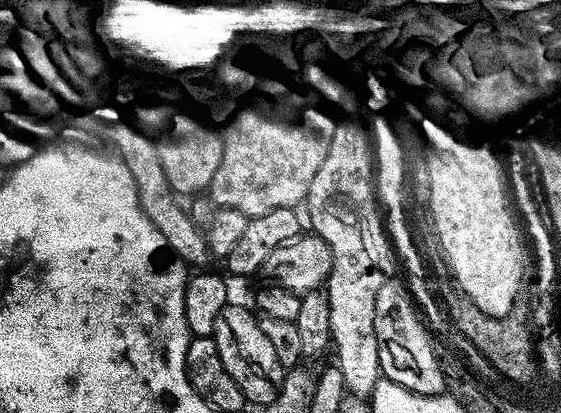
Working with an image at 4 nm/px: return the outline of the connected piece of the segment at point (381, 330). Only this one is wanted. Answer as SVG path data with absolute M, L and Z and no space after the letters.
M390 280L383 284L375 310L375 332L381 373L386 378L402 385L405 390L415 394L445 394L447 374L437 363L433 342L425 331L426 323L407 289L406 283Z

